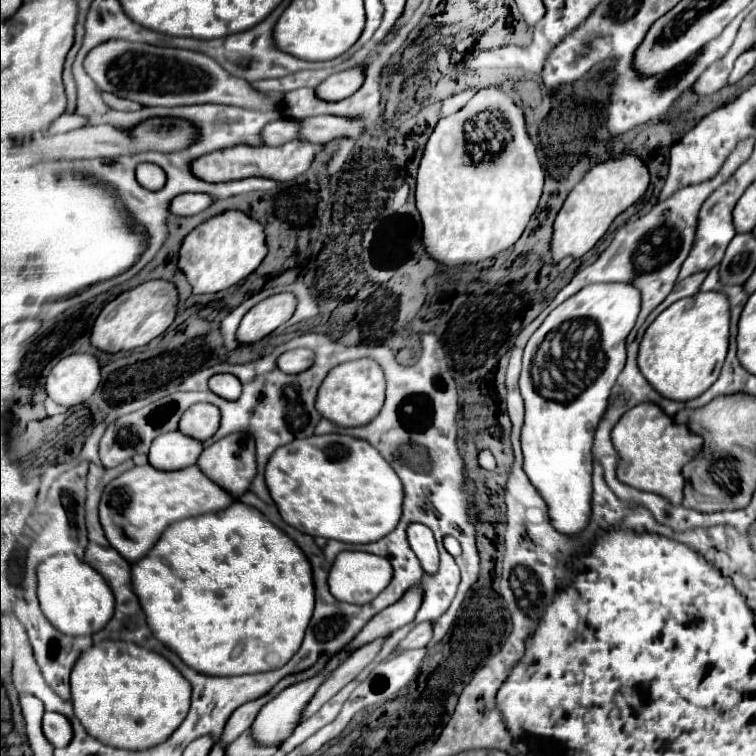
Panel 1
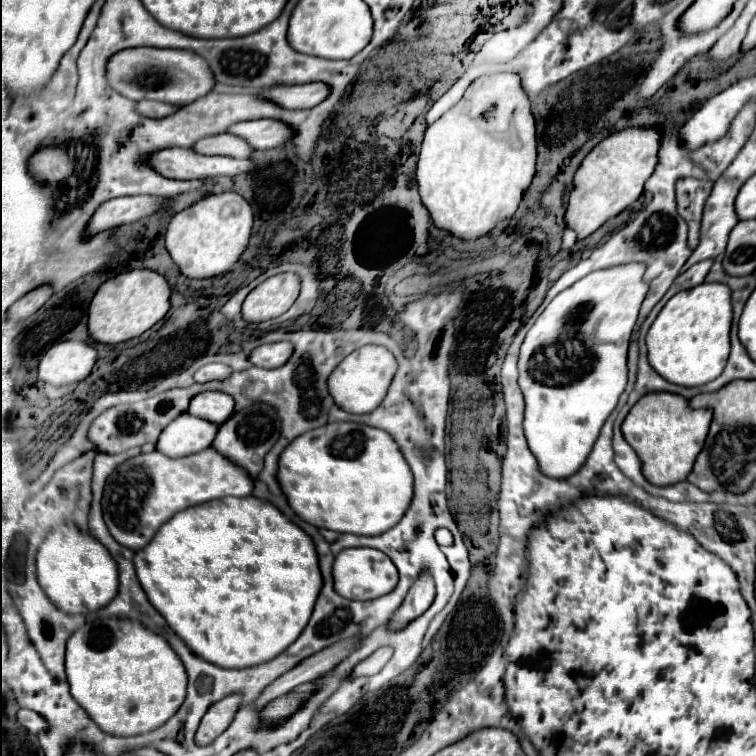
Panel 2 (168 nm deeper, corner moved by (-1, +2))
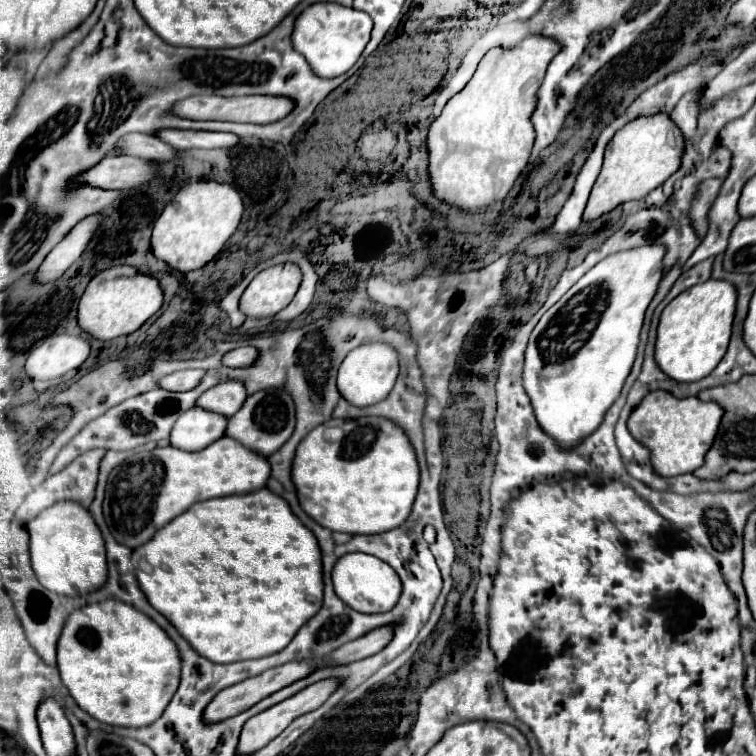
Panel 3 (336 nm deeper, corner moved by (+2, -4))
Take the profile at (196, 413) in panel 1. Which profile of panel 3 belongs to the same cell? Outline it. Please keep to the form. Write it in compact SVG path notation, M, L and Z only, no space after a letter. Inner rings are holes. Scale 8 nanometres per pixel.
M223 382L211 390L207 390L195 406L203 408L203 410L209 410L209 412L215 412L215 414L221 414L225 418L231 418L245 402L247 394L243 390L243 384L241 382Z

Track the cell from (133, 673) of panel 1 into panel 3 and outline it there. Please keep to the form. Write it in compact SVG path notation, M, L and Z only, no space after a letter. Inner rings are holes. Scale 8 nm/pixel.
M119 600L89 604L67 618L67 626L57 642L57 666L63 684L81 710L103 724L125 728L143 728L159 720L179 688L181 672L179 650L175 650L167 634L151 618Z

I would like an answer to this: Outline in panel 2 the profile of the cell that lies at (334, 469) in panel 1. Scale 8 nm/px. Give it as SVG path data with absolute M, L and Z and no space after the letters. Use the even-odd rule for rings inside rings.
M330 422L304 432L292 440L280 456L278 480L292 510L316 528L348 532L358 536L376 536L400 522L414 494L412 470L406 464L396 440L388 432L356 422Z

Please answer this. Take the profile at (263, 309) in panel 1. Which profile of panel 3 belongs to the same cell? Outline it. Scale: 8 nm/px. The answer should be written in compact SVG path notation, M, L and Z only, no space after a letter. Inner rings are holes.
M281 264L259 272L241 296L239 310L249 318L269 318L283 310L301 284L301 270L297 264Z

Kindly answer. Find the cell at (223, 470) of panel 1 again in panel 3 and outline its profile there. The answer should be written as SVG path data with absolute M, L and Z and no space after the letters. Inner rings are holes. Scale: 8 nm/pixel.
M261 390L245 400L241 410L229 418L225 436L235 438L247 450L253 450L259 456L269 458L275 450L279 450L291 436L295 428L295 408L291 396L285 390Z

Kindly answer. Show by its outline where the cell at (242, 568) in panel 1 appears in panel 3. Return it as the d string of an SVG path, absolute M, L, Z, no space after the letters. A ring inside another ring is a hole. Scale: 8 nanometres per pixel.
M267 488L255 494L197 502L147 544L135 548L133 564L149 604L177 628L197 654L219 664L255 660L283 650L323 602L317 538L293 516L289 504Z

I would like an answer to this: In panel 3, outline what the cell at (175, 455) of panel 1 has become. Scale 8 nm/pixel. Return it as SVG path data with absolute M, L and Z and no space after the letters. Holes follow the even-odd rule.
M197 406L187 410L187 414L181 414L171 430L171 446L185 450L185 452L197 452L207 448L211 442L219 440L225 434L227 418L221 414L209 414L207 410L199 410Z

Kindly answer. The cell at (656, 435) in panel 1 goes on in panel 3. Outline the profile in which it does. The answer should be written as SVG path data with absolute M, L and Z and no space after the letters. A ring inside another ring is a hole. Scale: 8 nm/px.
M657 390L647 394L627 420L629 432L651 452L651 466L663 478L695 472L717 434L723 410L715 402L701 402L697 398L675 398L669 392Z

